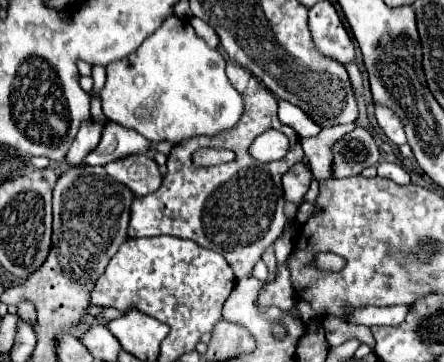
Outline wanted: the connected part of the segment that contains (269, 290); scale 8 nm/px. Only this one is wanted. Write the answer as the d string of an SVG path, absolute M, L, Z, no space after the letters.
M287 261L281 265L281 271L275 281L271 281L259 295L259 305L261 307L276 306L283 311L290 310L295 304L295 291L291 285L291 275L289 275L289 265Z

